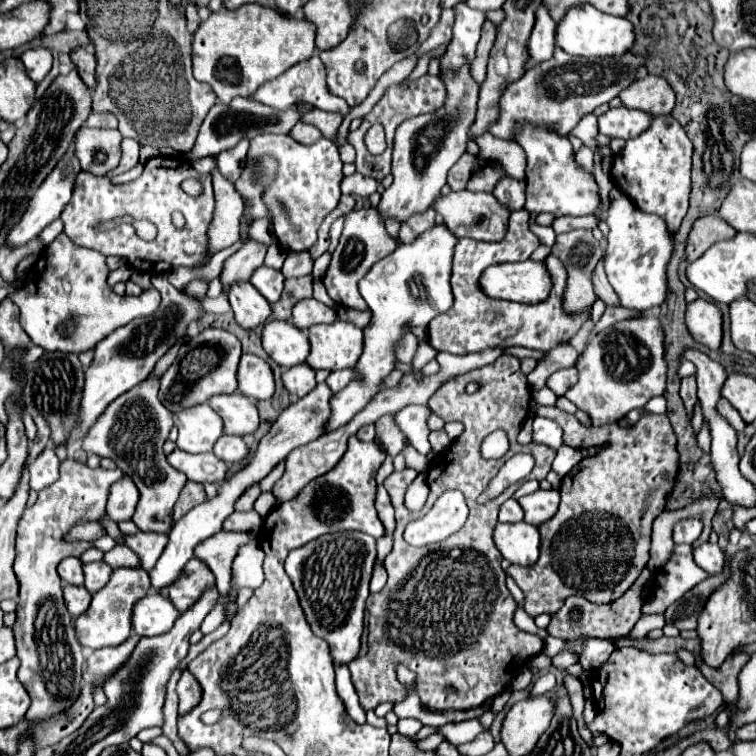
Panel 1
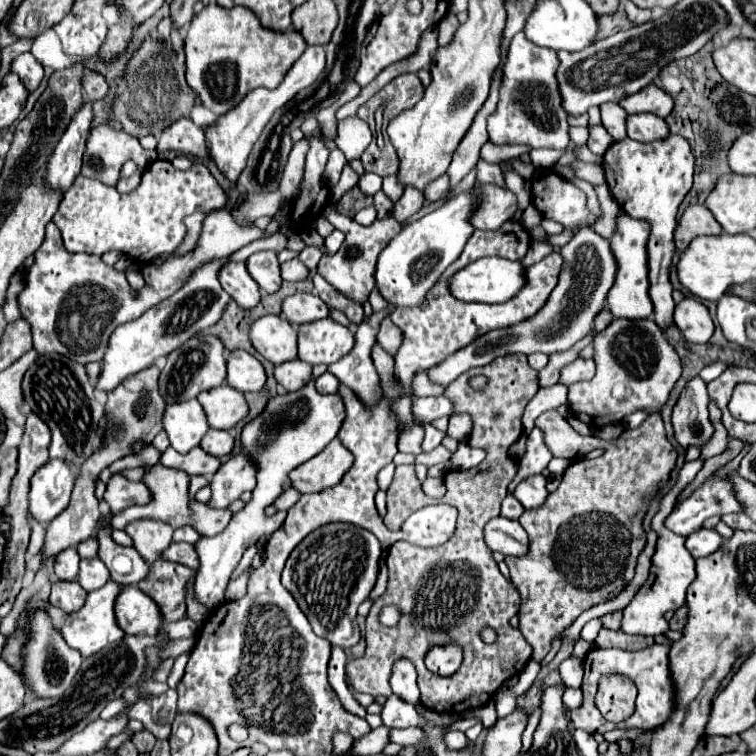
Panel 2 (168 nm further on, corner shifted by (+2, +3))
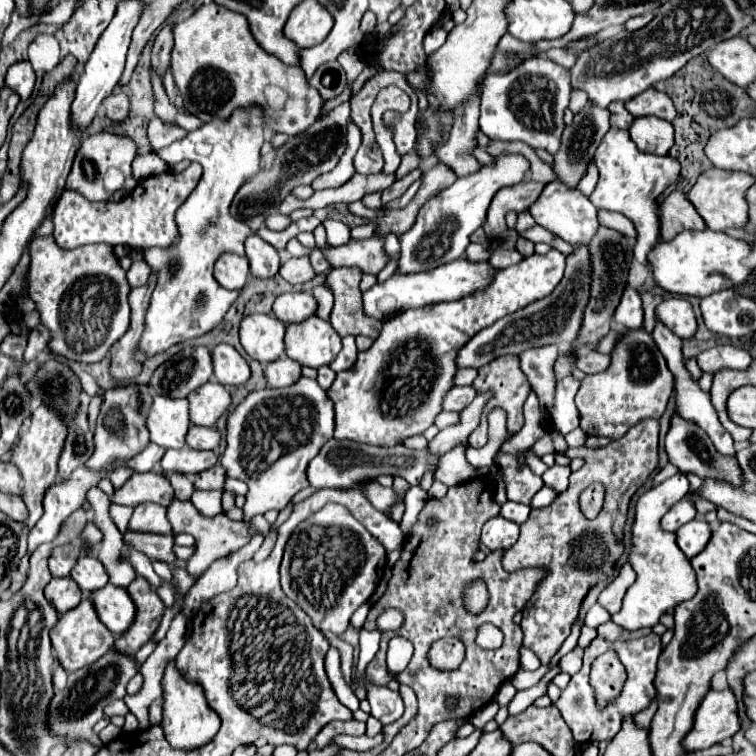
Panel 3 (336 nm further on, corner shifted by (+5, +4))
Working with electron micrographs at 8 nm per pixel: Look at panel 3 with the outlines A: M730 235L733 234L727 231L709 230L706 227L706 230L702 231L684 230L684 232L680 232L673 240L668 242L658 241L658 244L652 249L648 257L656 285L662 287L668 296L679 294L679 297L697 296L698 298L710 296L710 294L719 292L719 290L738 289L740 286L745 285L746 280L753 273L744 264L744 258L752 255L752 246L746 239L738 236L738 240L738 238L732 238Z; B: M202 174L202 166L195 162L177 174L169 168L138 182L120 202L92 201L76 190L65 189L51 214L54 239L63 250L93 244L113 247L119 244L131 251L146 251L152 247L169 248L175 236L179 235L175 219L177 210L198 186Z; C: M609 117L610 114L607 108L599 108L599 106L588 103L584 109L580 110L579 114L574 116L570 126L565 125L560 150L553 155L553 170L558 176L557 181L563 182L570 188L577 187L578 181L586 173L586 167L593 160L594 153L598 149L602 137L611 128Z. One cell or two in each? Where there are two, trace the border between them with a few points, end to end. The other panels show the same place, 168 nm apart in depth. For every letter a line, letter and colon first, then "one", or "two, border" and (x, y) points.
A: one
B: one
C: one

